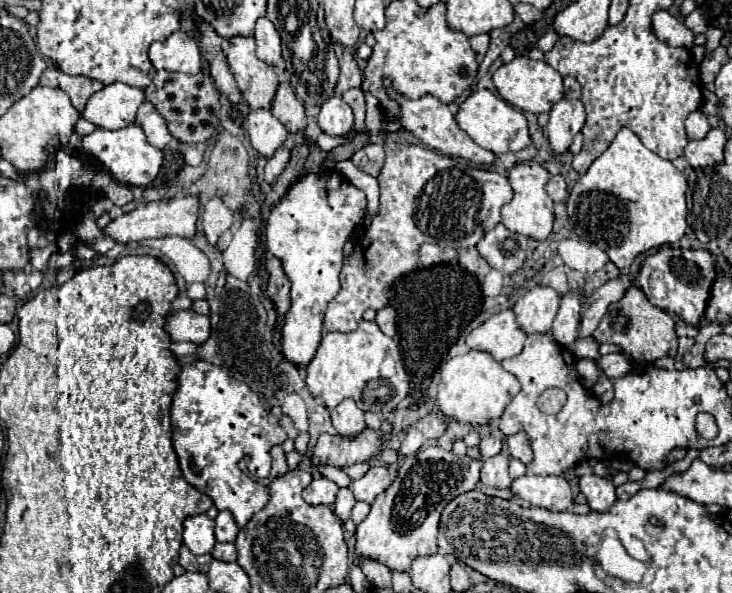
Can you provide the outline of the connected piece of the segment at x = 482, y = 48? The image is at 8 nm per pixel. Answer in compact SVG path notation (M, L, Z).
M476 34L476 36L470 38L470 46L472 46L472 50L478 52L478 54L486 54L486 50L488 50L488 42L490 42L488 34Z

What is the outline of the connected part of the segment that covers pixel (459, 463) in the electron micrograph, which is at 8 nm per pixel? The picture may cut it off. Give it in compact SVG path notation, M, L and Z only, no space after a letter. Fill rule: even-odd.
M428 446L416 458L406 458L398 468L396 480L378 494L366 520L356 526L356 552L362 558L384 562L390 570L410 570L414 558L436 554L440 514L458 494L466 494L478 486L482 462L482 458L458 458L440 446Z

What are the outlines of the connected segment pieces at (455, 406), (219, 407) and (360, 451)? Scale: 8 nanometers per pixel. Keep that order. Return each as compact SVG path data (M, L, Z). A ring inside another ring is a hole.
M470 350L468 354L454 356L444 364L440 372L436 402L444 416L472 426L482 426L490 420L498 420L514 394L518 394L518 390L518 380L510 372L502 370L502 364L496 362L492 354L486 354L482 350Z
M194 360L180 370L170 418L172 442L184 480L210 496L218 510L230 510L236 524L244 528L270 502L270 492L266 486L252 482L238 468L238 462L249 456L249 469L270 469L270 450L288 438L286 432L244 382L230 378L222 368L206 360Z
M366 428L354 438L322 434L314 448L314 458L322 464L344 468L356 462L366 462L376 452L380 452L380 432Z

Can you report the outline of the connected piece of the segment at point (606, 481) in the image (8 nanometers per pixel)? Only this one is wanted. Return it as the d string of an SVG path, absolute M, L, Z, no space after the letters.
M582 476L580 478L580 490L588 498L588 506L594 512L606 512L616 502L616 486L610 478L600 476Z

